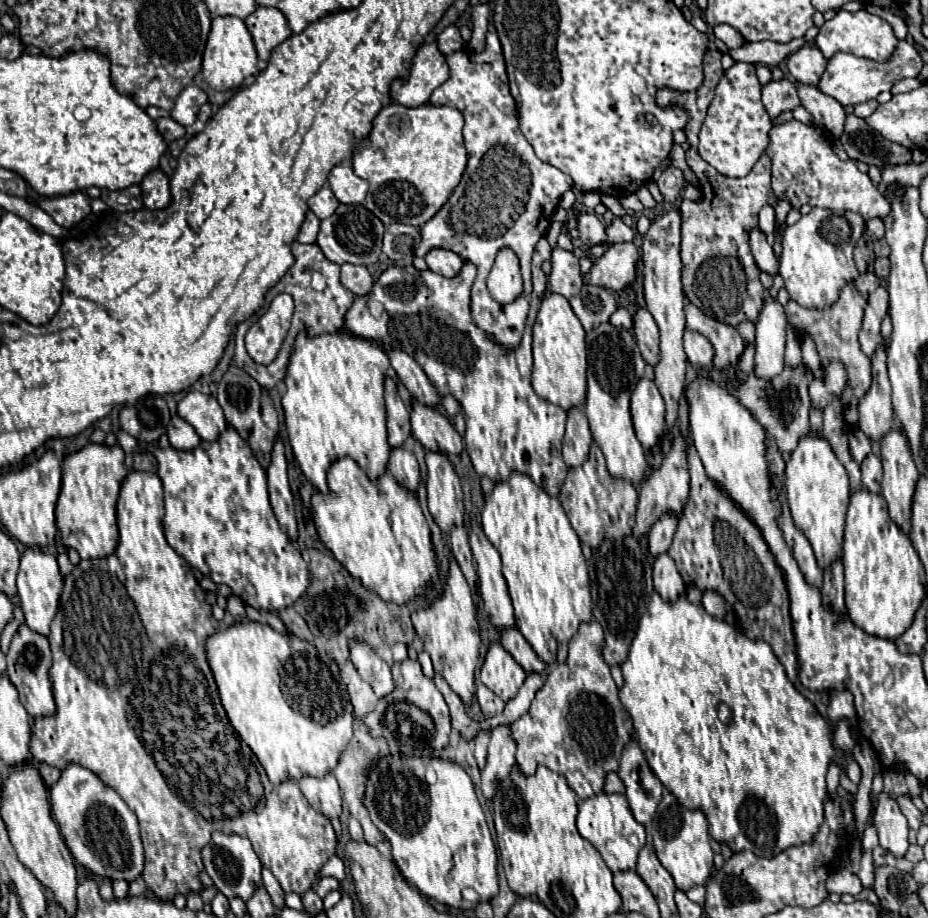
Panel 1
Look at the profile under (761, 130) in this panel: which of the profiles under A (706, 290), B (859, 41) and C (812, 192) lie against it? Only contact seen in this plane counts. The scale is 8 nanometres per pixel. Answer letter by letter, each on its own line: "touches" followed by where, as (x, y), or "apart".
A: touches (697, 141)
B: apart
C: touches (769, 138)

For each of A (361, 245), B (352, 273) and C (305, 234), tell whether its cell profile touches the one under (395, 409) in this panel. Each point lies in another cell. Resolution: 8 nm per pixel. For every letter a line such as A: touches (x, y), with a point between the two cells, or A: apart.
A: apart
B: apart
C: apart

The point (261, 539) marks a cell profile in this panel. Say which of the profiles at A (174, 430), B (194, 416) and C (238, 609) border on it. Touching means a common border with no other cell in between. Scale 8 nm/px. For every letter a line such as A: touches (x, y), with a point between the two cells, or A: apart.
A: touches (186, 449)
B: touches (215, 439)
C: touches (238, 597)

